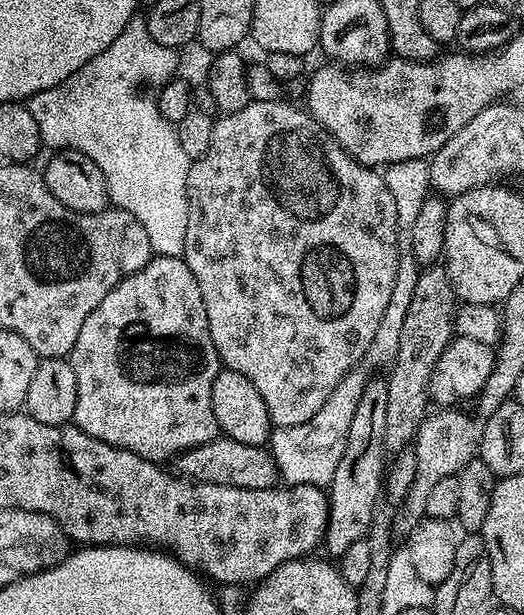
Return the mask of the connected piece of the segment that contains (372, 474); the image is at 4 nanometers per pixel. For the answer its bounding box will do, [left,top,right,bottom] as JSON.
[322,379,387,558]

